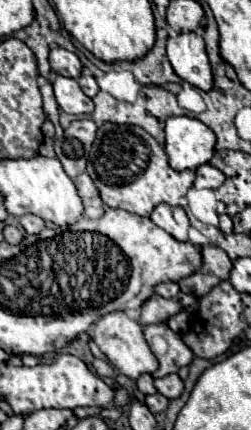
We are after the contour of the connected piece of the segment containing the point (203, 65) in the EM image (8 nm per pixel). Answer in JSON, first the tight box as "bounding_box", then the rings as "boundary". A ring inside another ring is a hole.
{"bounding_box":[167,32,213,90],"boundary":[[[197,32],[169,36],[167,58],[181,80],[201,90],[209,90],[213,86],[213,74],[205,52],[205,40]]]}

